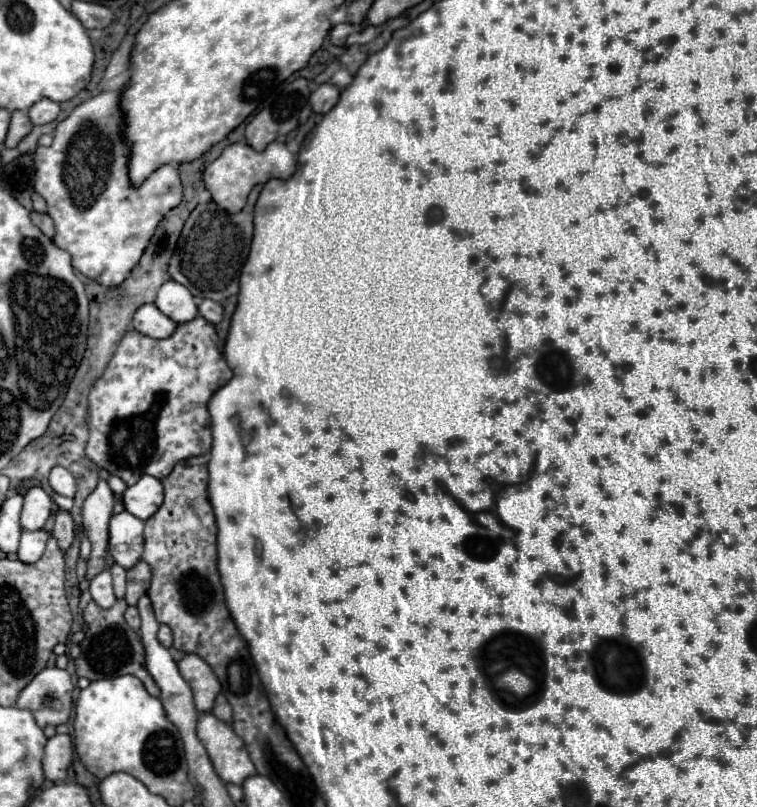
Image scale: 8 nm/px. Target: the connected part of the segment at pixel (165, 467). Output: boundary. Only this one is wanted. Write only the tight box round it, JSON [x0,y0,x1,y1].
[85,315,231,485]

